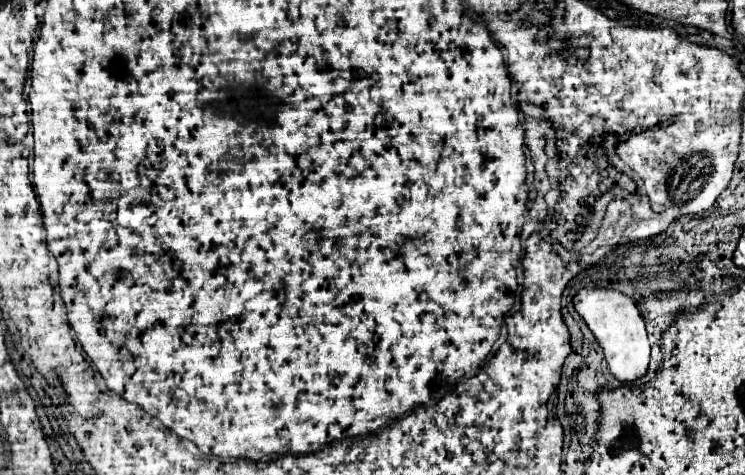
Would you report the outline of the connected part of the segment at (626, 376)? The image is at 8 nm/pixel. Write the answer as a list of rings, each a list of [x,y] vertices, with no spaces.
[[[582,288],[574,296],[574,308],[602,346],[612,376],[622,382],[634,382],[636,378],[646,374],[650,344],[644,330],[644,320],[632,298],[612,288]]]

